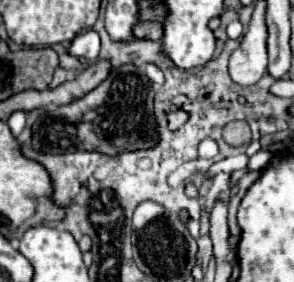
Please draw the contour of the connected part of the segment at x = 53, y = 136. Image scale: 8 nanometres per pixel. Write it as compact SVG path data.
M134 65L116 67L96 89L84 97L40 115L32 125L34 149L44 153L96 149L108 155L118 155L124 149L152 147L158 143L152 101L154 87L144 71Z

